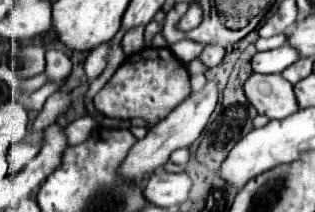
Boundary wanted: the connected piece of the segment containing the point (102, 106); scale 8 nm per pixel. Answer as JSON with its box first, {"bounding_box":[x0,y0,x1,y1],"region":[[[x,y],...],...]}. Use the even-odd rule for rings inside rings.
{"bounding_box":[93,47,191,127],"region":[[[143,47],[141,51],[129,55],[121,67],[115,71],[115,75],[109,79],[109,83],[95,95],[93,103],[95,109],[105,117],[115,119],[143,119],[149,127],[165,119],[181,99],[185,99],[191,93],[191,77],[171,49],[167,47]]]}

